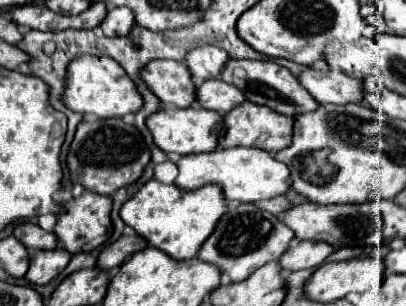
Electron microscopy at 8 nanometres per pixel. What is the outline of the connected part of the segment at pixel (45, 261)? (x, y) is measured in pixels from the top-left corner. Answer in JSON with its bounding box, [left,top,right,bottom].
[26,247,72,285]

